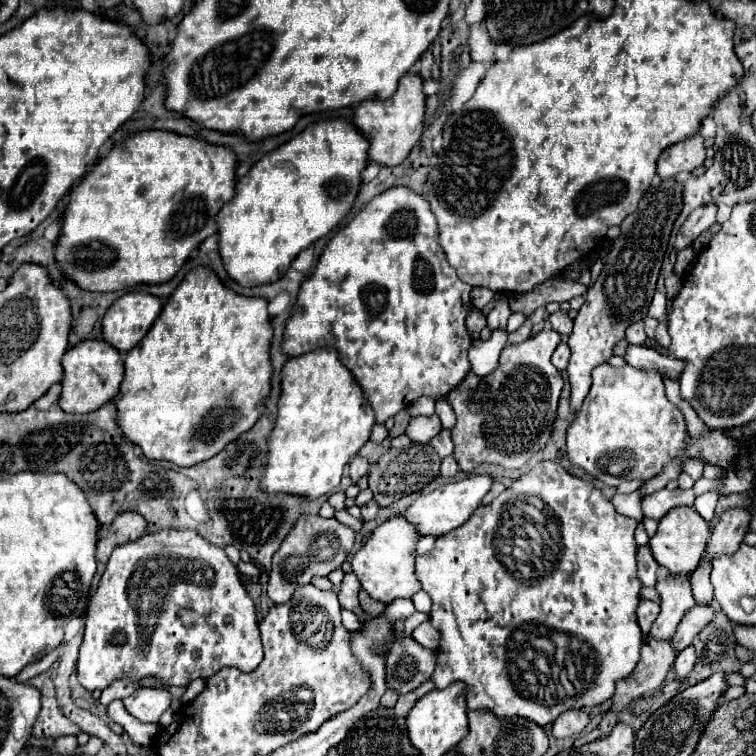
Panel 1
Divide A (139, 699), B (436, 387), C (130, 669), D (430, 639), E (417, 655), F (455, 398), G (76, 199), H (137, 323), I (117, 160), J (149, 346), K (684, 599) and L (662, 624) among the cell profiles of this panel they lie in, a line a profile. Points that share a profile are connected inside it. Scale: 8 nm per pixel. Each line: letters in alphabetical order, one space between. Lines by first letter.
A
B
C
D
E
F
G I
H
J
K L

